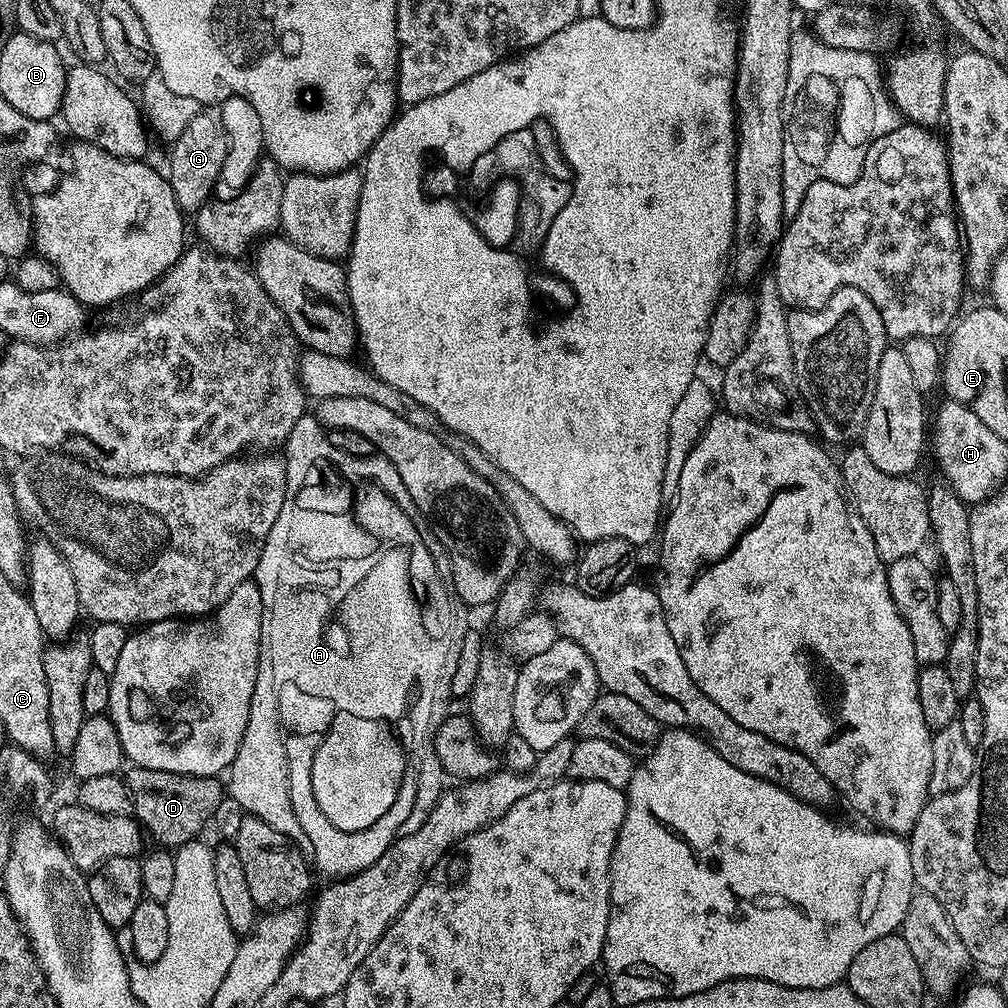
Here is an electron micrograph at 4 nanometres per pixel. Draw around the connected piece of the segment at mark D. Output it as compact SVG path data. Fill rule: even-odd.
M132 766L123 773L122 779L128 788L131 811L141 829L160 843L157 845L168 850L175 850L181 844L197 839L200 831L207 826L208 819L226 800L225 785L214 776L179 776L166 770Z

